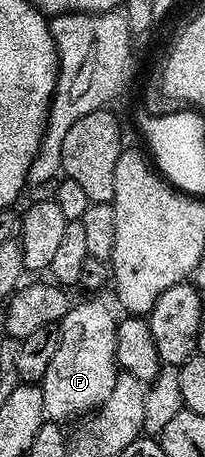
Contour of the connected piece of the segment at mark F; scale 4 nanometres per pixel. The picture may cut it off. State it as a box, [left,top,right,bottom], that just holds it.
[39,302,119,424]

